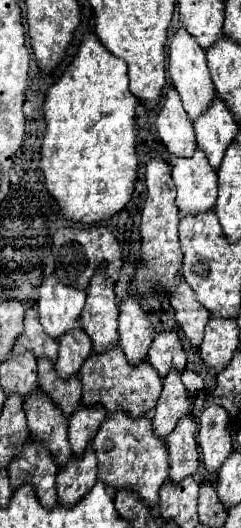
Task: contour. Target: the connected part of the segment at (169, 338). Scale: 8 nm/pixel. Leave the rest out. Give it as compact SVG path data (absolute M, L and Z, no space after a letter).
M162 330L156 334L148 352L148 364L152 364L160 378L164 378L172 368L176 368L176 372L186 370L186 352L176 330Z

